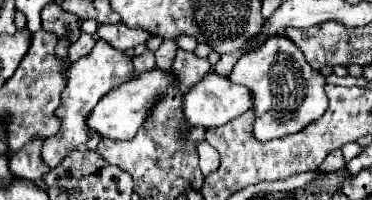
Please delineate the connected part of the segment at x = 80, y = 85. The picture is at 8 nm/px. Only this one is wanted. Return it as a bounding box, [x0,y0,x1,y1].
[43,40,133,168]

